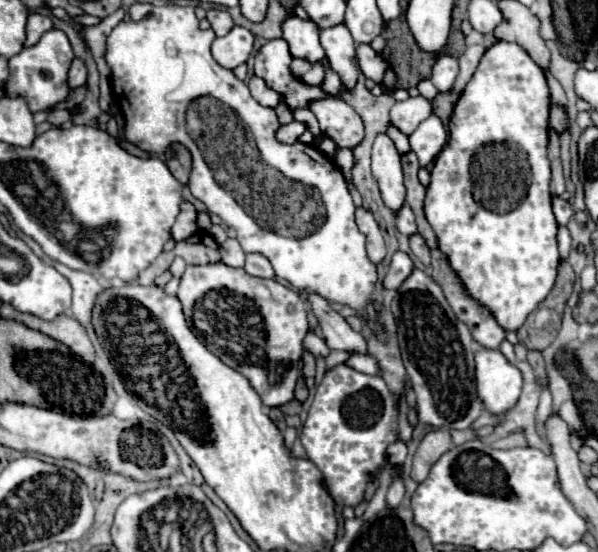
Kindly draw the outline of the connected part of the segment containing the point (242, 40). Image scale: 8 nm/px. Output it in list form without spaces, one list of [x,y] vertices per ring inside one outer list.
[[[234,26],[226,36],[216,38],[212,44],[212,56],[224,68],[236,68],[244,64],[254,48],[256,36],[242,26]]]

